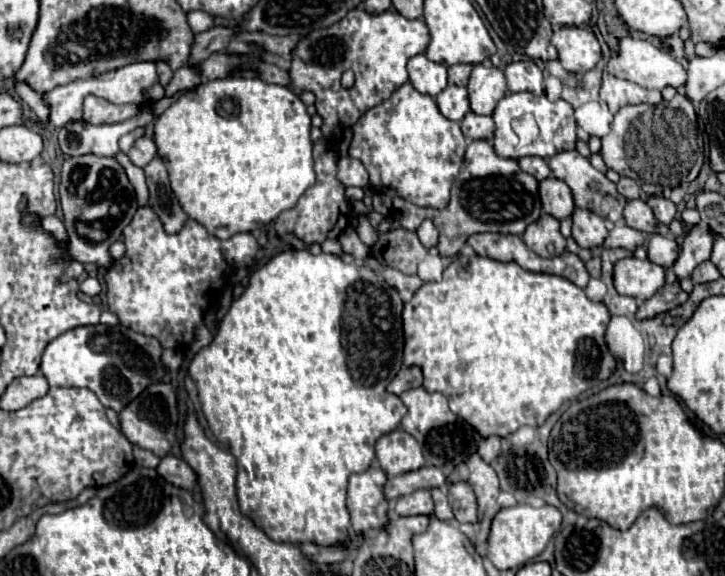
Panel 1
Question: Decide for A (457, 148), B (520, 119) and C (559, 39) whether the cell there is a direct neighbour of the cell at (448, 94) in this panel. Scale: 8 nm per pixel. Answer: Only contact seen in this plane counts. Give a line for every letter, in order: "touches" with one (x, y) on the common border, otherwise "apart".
A: touches (442, 113)
B: apart
C: apart

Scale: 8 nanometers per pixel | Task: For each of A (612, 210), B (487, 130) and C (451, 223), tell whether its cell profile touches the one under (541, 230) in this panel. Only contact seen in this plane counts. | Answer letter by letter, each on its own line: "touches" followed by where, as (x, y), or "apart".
A: apart
B: apart
C: touches (531, 223)

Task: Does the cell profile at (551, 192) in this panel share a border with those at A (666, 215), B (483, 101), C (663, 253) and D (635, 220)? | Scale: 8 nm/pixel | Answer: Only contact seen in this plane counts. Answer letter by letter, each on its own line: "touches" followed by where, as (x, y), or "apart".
A: apart
B: apart
C: apart
D: apart

